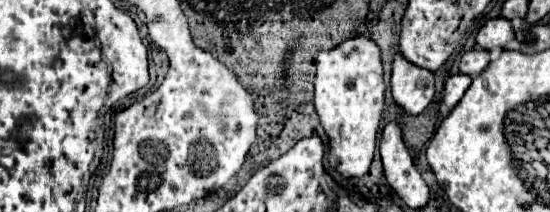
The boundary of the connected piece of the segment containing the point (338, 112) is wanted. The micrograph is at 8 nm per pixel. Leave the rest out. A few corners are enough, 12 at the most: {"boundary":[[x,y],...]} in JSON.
{"boundary":[[378,44],[318,54],[314,104],[328,162],[368,172],[384,110]]}

